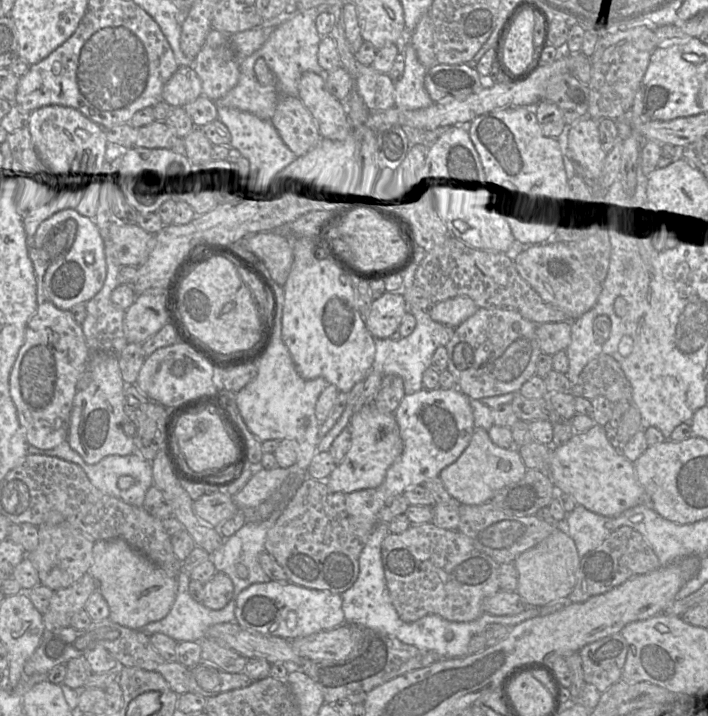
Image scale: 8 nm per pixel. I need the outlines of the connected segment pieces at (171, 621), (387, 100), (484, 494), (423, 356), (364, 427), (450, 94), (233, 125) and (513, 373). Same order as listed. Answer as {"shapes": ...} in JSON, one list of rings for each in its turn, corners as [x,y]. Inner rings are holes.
{"shapes":[[[[180,571],[177,576],[177,595],[175,602],[163,619],[147,624],[142,630],[148,635],[163,633],[178,642],[200,642],[205,638],[209,627],[220,623],[229,623],[229,610],[236,606],[236,599],[231,599],[220,610],[212,610],[196,602],[189,593],[191,578]]],[[[358,63],[354,88],[362,97],[370,112],[385,111],[395,106],[394,81],[372,65]]],[[[475,428],[466,449],[455,462],[440,472],[439,477],[455,502],[481,505],[491,501],[500,489],[519,482],[526,471],[527,468],[516,448],[501,448],[491,441],[487,430]]],[[[409,307],[409,312],[416,319],[416,326],[413,332],[400,340],[375,339],[375,358],[372,364],[372,370],[383,376],[397,375],[402,378],[405,395],[411,395],[423,388],[422,377],[424,371],[431,366],[432,357],[435,350],[441,346],[440,337],[445,327],[443,324],[432,320],[428,310],[422,310],[417,307]]],[[[373,404],[365,405],[350,421],[351,445],[343,461],[325,480],[332,492],[350,494],[376,488],[385,479],[388,468],[401,455],[403,441],[394,413],[380,412]]],[[[434,64],[424,84],[433,102],[463,100],[483,89],[480,74],[468,64]]],[[[220,100],[215,103],[217,119],[227,127],[231,135],[230,144],[227,147],[235,150],[239,158],[248,164],[248,173],[244,180],[246,187],[253,187],[269,179],[293,160],[294,155],[285,145],[270,120],[263,120],[254,114],[223,106],[220,104]]],[[[479,308],[454,328],[453,336],[445,347],[448,352],[447,369],[454,376],[457,389],[474,400],[519,393],[521,386],[536,375],[542,354],[536,324],[524,319],[516,310],[507,308]]]]}

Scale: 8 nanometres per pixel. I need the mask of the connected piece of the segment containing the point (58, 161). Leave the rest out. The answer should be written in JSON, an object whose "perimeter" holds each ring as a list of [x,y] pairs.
{"perimeter":[[[49,105],[29,114],[28,129],[33,147],[59,188],[86,191],[100,178],[107,146],[104,129],[74,108]]]}

